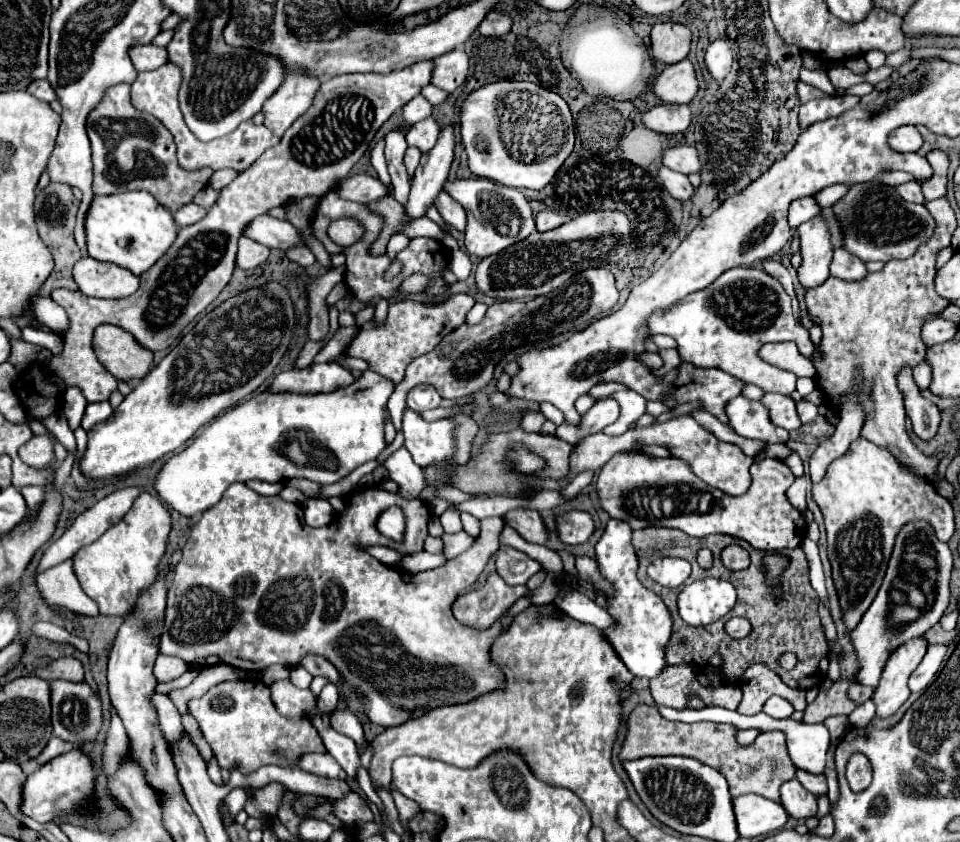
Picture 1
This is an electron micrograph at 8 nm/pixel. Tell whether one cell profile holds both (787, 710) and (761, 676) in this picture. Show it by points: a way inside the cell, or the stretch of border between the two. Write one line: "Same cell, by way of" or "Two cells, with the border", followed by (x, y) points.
Two cells, with the border (765, 705), (765, 703), (771, 697), (779, 696), (783, 699), (786, 699), (796, 710)

